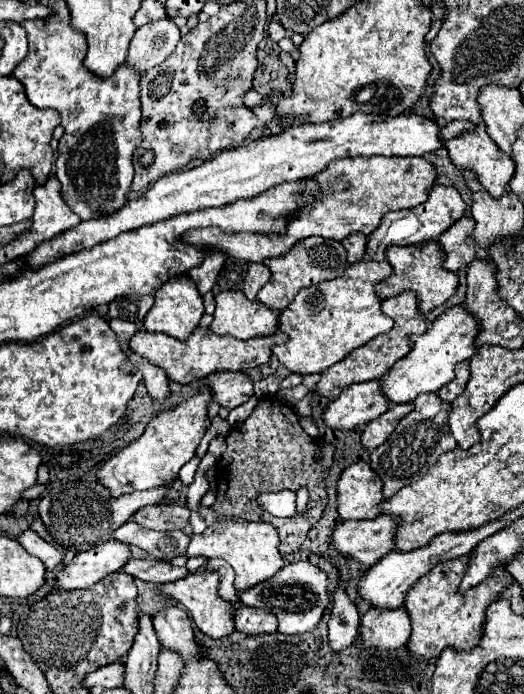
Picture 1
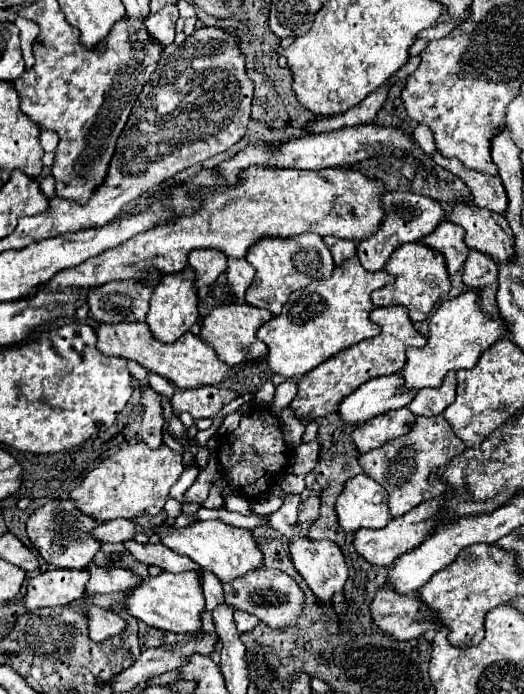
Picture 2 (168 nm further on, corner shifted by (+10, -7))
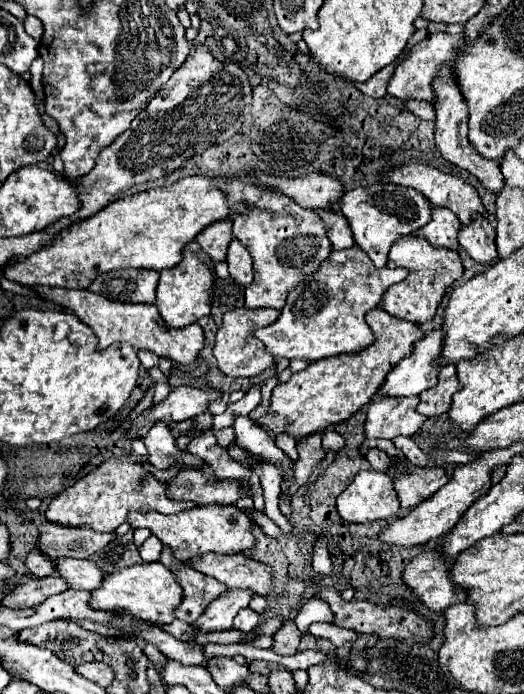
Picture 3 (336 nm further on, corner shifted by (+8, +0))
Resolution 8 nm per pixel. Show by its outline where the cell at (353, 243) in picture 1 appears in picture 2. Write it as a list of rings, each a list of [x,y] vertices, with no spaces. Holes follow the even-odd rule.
[[[324,237],[324,243],[328,245],[336,265],[356,253],[356,243],[354,241],[344,241],[344,239],[336,239],[336,237]]]

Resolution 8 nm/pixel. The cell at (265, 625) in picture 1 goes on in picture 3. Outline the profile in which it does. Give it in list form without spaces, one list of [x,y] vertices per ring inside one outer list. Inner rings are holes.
[[[244,608],[244,610],[240,610],[240,612],[236,614],[236,618],[234,618],[234,628],[236,628],[236,630],[242,630],[242,632],[248,632],[248,630],[252,630],[252,628],[258,624],[258,620],[260,620],[260,614],[258,614],[258,612],[254,612],[254,610],[250,610],[250,608]]]

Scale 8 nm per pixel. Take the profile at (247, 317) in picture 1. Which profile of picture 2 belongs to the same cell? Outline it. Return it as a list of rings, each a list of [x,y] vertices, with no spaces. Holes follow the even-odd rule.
[[[228,305],[228,307],[218,307],[214,309],[206,319],[200,337],[214,347],[216,355],[230,367],[238,367],[240,363],[252,363],[260,365],[266,361],[266,345],[256,339],[256,331],[260,325],[264,325],[272,317],[270,311],[266,309],[256,309],[250,305]]]

